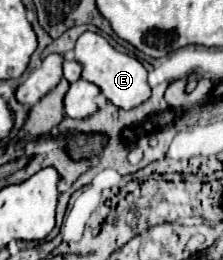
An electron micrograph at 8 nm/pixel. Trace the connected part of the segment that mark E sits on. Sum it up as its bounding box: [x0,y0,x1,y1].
[74,32,150,110]

